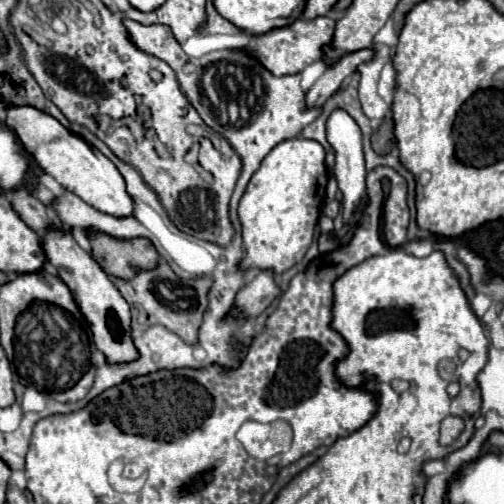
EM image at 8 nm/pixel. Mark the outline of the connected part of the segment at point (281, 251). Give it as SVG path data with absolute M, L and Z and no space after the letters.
M283 140L273 148L273 152L269 152L269 156L265 156L239 202L239 220L245 244L241 268L261 268L283 274L303 260L305 252L313 244L315 226L321 216L325 198L323 184L327 184L325 148L317 140Z

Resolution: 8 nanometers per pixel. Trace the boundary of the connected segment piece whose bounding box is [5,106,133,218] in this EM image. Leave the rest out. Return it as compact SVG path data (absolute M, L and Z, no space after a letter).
M15 106L7 110L5 124L15 130L17 138L25 146L25 150L35 158L35 162L51 174L59 184L63 184L69 192L83 198L87 204L97 208L99 212L125 218L133 216L133 198L125 188L125 180L121 172L117 172L115 164L103 156L95 146L87 144L79 136L71 136L71 132L61 126L53 116L33 108L33 106Z

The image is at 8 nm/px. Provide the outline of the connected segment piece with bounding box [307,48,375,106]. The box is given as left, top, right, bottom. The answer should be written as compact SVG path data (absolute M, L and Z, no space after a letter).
M361 48L361 50L357 50L357 52L349 52L349 54L341 56L339 62L333 64L333 66L329 66L327 72L309 88L309 92L307 92L307 106L319 106L319 104L323 104L333 92L339 90L341 82L343 82L349 74L353 74L353 70L355 70L361 62L371 60L373 54L375 54L373 48Z

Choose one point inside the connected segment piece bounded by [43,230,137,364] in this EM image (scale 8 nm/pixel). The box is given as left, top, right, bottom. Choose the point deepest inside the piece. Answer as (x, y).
(108, 314)

